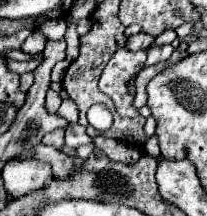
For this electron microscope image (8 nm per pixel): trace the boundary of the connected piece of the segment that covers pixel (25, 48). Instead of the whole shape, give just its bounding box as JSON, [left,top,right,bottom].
[21,33,45,55]

